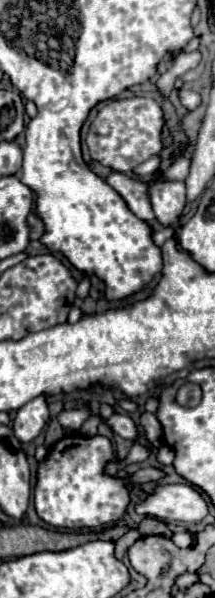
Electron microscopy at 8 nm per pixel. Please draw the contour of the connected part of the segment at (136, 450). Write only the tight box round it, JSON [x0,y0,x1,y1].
[125,443,151,463]

